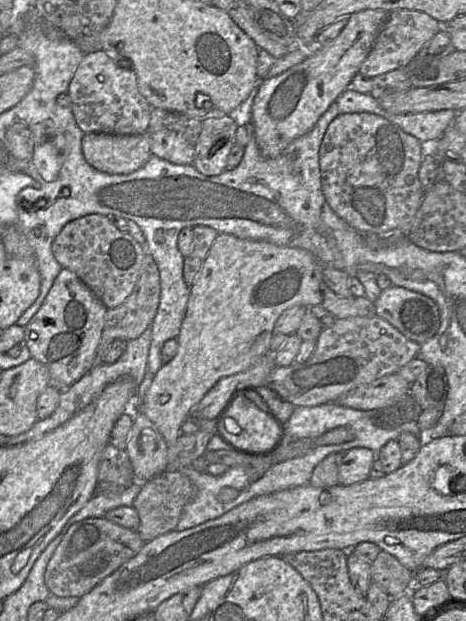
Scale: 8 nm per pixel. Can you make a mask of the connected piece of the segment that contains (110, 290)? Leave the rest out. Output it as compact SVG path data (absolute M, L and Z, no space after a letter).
M88 214L64 225L53 240L52 252L62 268L74 272L110 309L122 304L132 293L147 251L128 232L116 228L107 216Z

